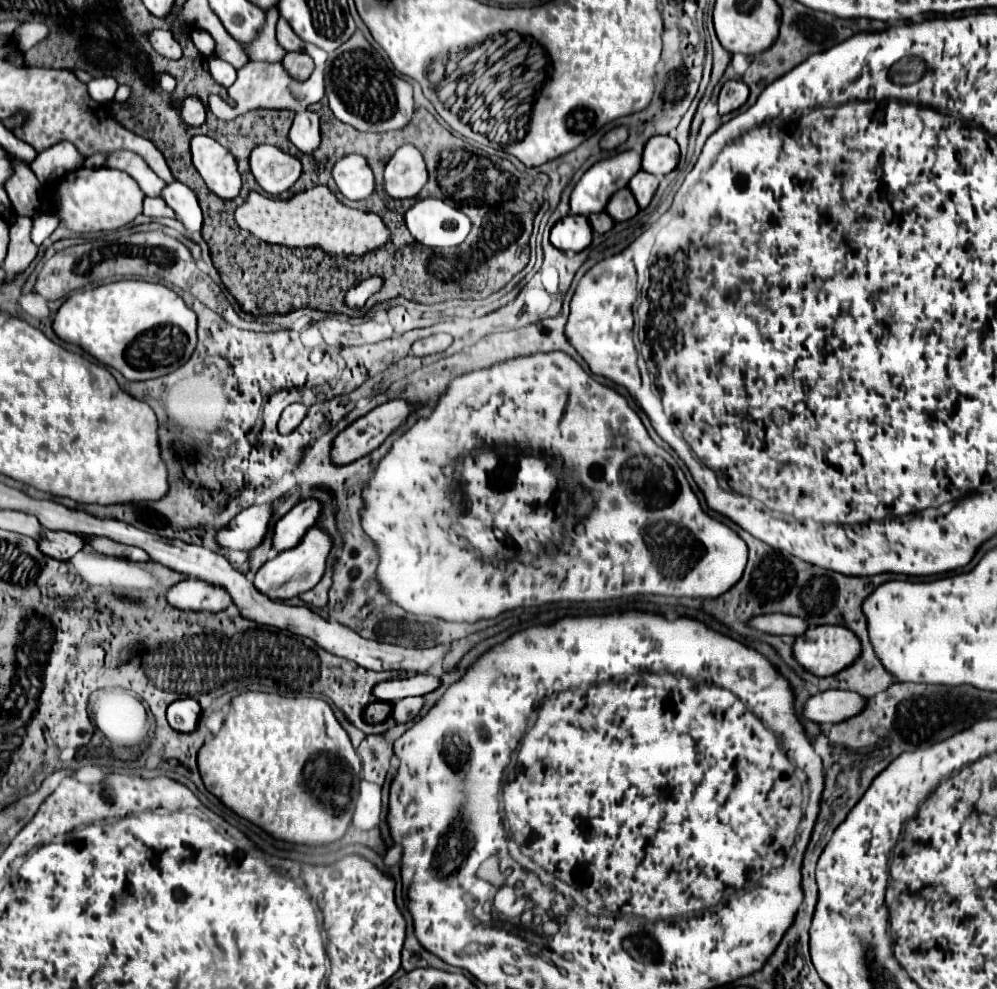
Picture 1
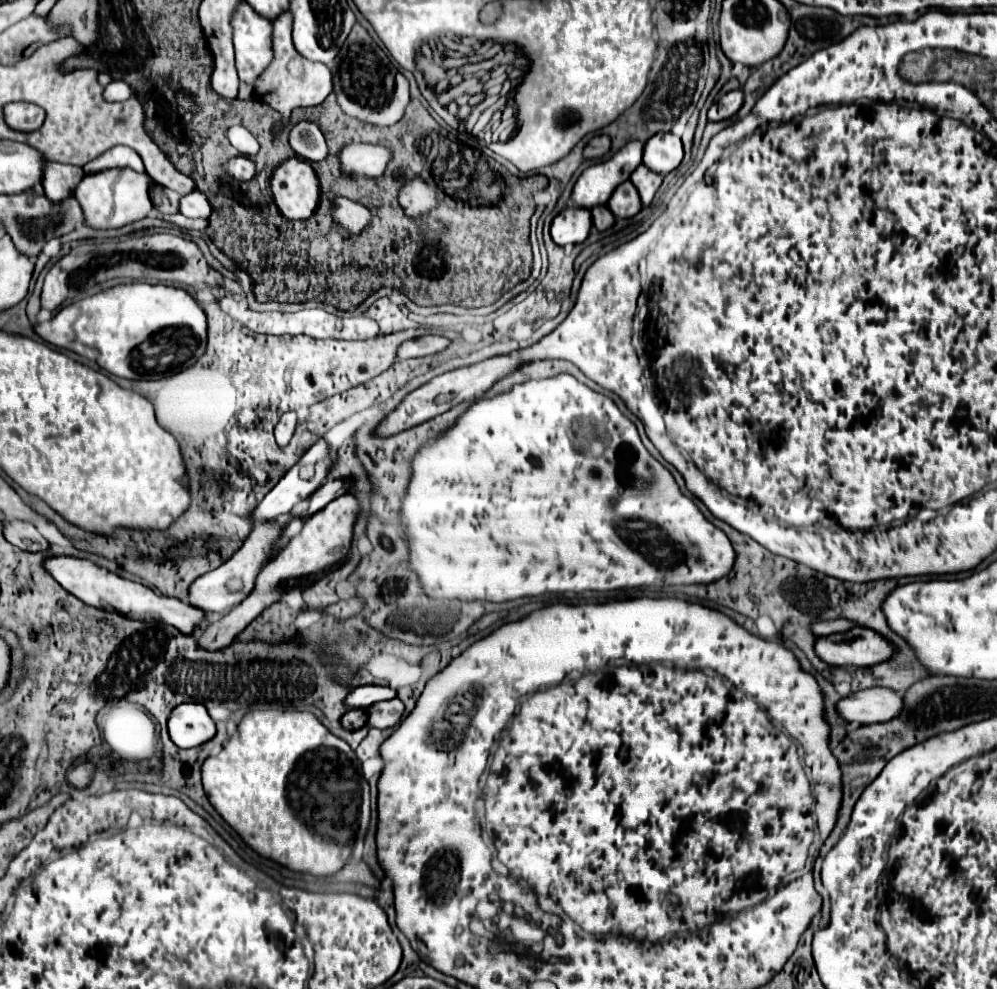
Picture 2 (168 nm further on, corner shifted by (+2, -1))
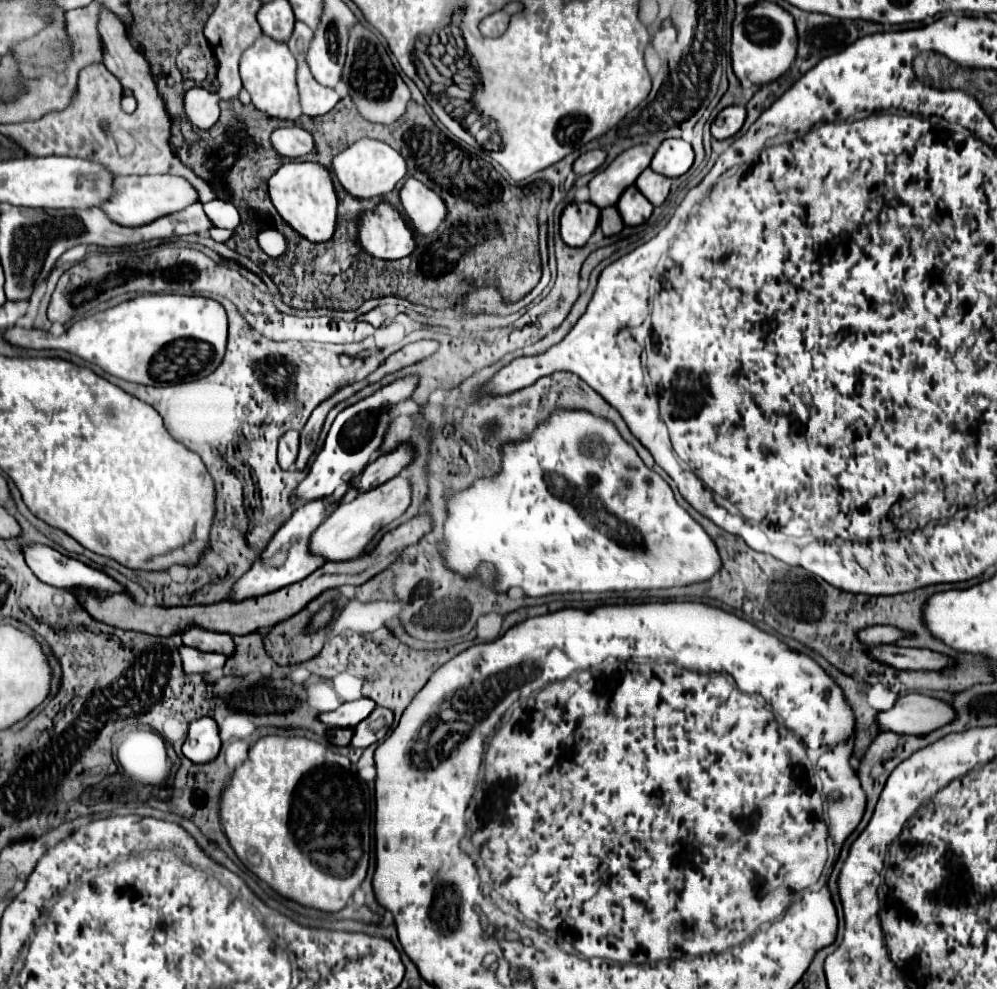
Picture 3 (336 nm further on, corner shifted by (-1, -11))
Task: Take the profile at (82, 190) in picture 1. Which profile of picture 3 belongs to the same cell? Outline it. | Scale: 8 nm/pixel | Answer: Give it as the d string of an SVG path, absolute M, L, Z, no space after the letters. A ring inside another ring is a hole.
M129 175L129 177L117 177L115 179L115 195L101 207L115 223L121 223L123 227L139 227L153 223L159 217L183 211L185 207L199 201L199 193L193 189L193 185L175 175Z

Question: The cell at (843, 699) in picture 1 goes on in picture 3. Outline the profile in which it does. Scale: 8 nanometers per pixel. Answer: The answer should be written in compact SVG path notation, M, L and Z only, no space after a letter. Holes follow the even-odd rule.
M909 693L893 705L893 709L879 713L877 723L881 723L883 731L897 731L907 735L927 735L945 723L951 723L955 717L955 709L939 699Z

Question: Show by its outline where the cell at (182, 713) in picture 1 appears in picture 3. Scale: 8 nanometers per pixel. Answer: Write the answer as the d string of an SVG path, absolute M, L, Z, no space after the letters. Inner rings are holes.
M201 717L189 725L189 737L183 743L183 755L193 763L207 763L219 755L221 741L217 723L209 717Z

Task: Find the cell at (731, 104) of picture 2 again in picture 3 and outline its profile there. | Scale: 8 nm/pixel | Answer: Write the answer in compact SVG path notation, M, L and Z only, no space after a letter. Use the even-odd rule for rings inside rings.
M739 105L725 107L711 123L711 135L719 141L729 139L743 127L743 121L745 121L745 107Z

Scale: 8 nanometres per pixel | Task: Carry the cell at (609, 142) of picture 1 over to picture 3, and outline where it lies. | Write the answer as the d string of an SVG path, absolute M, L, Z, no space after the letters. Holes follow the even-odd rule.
M601 149L587 151L587 153L583 153L583 155L573 163L573 171L575 171L577 175L587 175L587 173L599 169L599 167L603 165L605 157L607 157L607 155L605 155L605 151L601 151Z

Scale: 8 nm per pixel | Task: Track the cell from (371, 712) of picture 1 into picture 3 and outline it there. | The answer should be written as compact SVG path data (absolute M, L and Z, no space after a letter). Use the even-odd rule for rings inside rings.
M327 729L327 741L337 747L347 747L351 743L351 729Z

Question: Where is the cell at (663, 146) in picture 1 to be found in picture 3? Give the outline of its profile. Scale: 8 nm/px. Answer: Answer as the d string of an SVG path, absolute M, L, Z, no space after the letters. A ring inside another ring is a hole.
M665 139L657 149L651 169L665 177L681 177L693 165L693 147L683 139Z

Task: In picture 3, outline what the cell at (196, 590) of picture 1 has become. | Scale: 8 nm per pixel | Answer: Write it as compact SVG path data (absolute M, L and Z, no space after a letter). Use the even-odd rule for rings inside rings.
M315 499L309 501L305 505L301 505L291 519L275 533L275 537L269 541L267 549L263 551L261 559L257 559L257 563L253 563L253 567L247 571L247 575L243 575L237 581L237 587L233 587L233 599L245 599L249 595L265 595L265 593L273 593L279 587L297 583L301 579L305 579L307 575L311 575L315 569L319 569L327 559L321 555L313 555L309 549L309 541L311 535L315 533L315 529L323 523L327 511L329 511L329 501L327 499ZM275 561L279 561L281 565L273 565Z

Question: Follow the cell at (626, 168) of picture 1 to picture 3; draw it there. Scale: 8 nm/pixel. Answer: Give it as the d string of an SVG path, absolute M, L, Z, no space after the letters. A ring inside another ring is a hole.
M637 145L623 151L591 179L589 183L591 203L595 203L599 209L615 205L621 193L635 183L641 171L649 167L651 159L653 159L651 145Z

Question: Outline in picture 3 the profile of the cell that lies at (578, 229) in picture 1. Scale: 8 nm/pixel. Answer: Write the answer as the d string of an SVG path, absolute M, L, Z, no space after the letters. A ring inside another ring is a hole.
M569 203L561 213L561 237L571 247L587 243L599 223L599 209L593 203Z

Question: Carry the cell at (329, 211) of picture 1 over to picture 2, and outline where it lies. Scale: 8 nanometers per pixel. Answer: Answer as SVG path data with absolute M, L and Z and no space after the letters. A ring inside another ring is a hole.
M336 197L332 203L332 219L342 225L350 237L358 237L370 223L370 217L370 211L362 203L350 201L346 197Z

